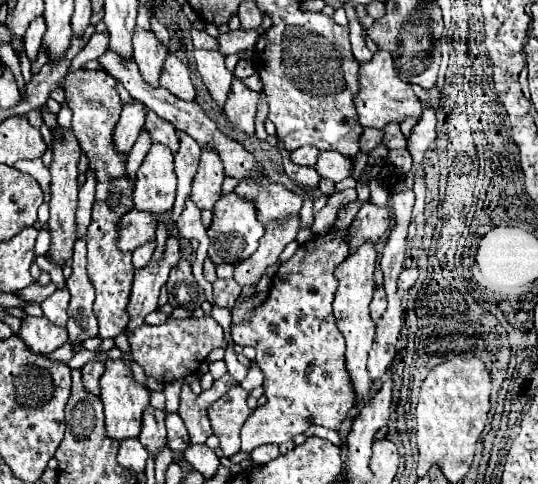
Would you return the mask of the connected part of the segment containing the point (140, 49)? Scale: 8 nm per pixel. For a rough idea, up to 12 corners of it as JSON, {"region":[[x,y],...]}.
{"region":[[135,28],[133,60],[143,80],[159,88],[167,48]]}

